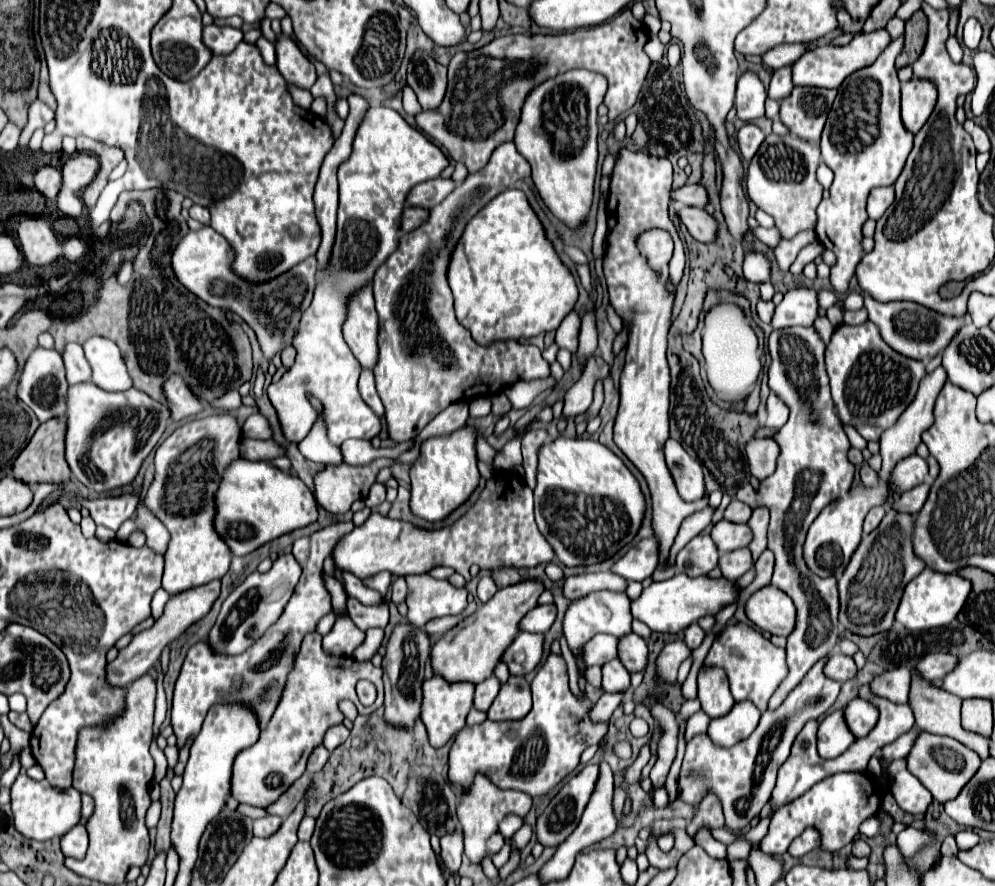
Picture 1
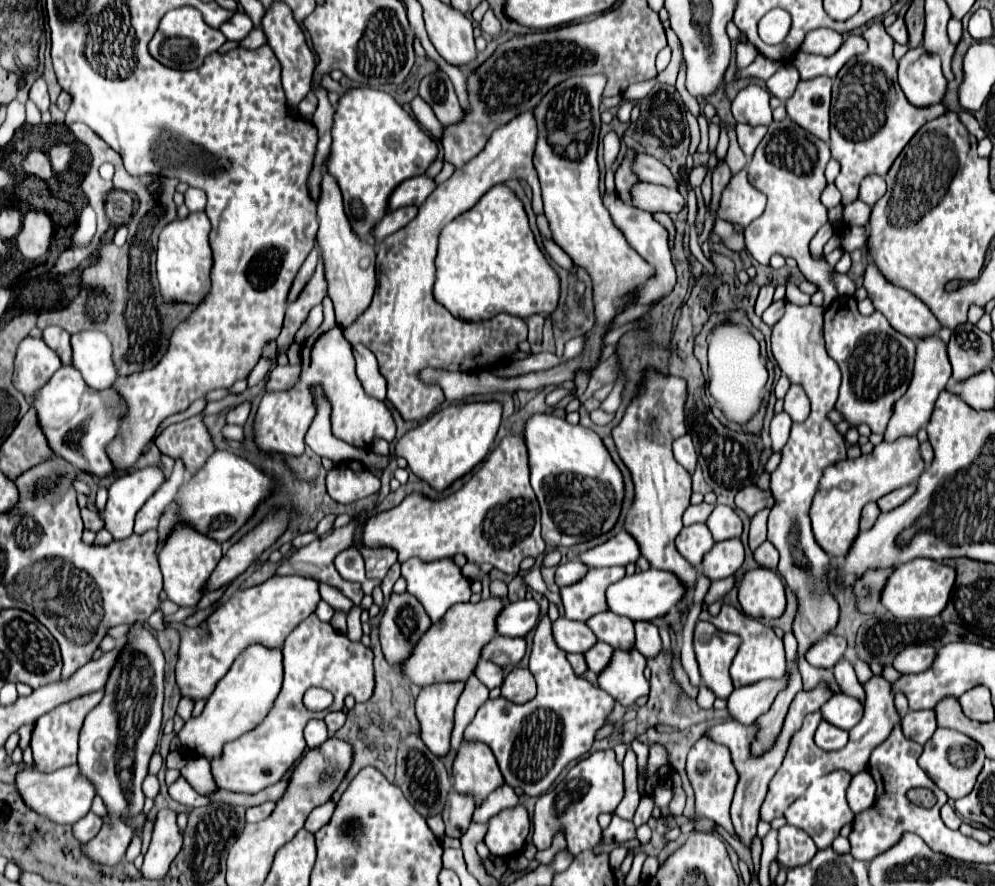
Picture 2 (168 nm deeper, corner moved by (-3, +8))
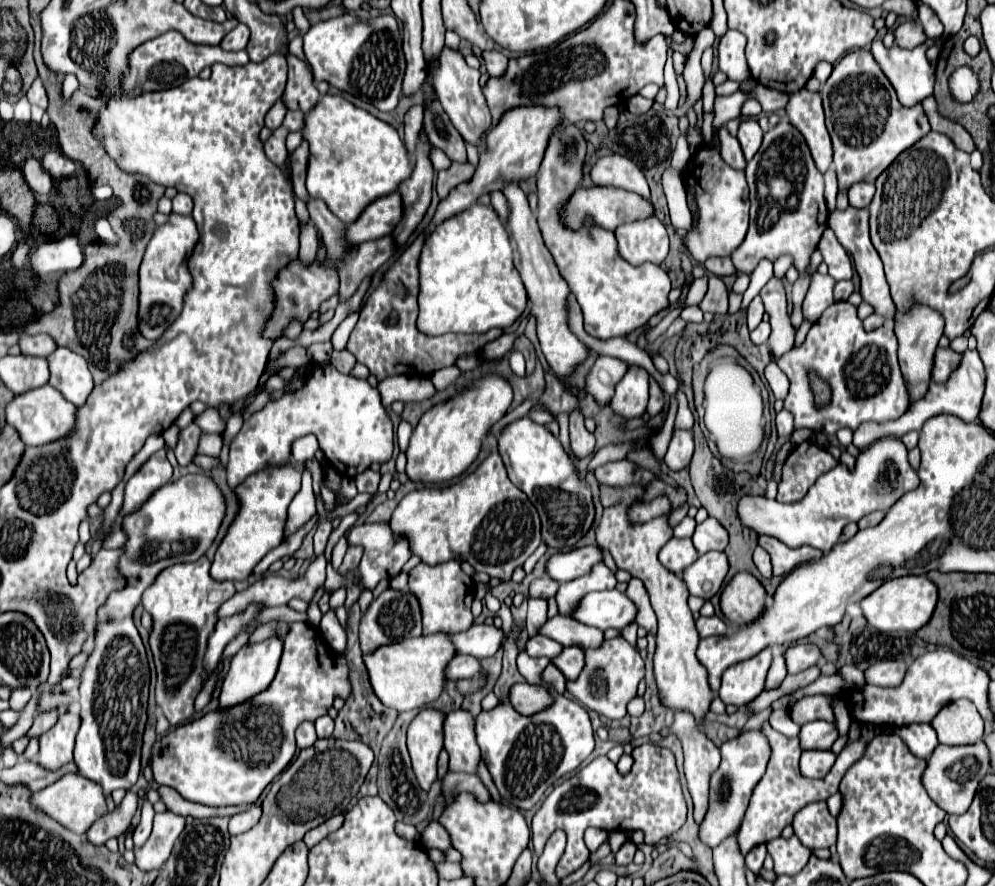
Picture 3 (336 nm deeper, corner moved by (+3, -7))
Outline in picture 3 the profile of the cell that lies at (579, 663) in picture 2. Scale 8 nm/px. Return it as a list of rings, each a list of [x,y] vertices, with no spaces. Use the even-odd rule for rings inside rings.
[[[547,665],[547,669],[543,671],[543,679],[557,691],[557,693],[565,693],[565,677],[559,673],[559,669],[555,669],[555,665]]]

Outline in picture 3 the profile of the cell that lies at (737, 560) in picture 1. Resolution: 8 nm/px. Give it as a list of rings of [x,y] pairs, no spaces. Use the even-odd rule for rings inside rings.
[[[709,551],[691,563],[685,573],[681,573],[681,579],[685,581],[689,595],[711,599],[721,589],[727,571],[727,555],[721,551]]]

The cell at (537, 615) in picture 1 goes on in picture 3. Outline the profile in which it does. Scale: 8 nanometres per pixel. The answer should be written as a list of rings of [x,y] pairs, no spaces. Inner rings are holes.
[[[471,625],[467,631],[453,633],[451,639],[457,653],[483,659],[483,657],[495,655],[495,651],[501,647],[503,631],[489,625]]]

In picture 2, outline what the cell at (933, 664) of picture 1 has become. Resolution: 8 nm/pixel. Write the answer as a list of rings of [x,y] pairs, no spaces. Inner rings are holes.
[[[911,644],[907,646],[895,660],[893,660],[893,668],[899,670],[901,674],[919,674],[925,672],[933,660],[935,660],[935,648],[925,644]]]

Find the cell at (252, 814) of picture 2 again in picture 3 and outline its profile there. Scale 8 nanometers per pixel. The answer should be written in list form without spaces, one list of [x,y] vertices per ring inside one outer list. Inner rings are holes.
[[[259,803],[249,805],[245,811],[233,815],[229,819],[229,833],[231,835],[239,835],[239,833],[249,831],[259,821],[259,817],[261,817],[261,805]]]

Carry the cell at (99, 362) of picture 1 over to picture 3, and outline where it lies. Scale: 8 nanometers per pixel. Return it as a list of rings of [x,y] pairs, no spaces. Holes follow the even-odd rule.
[[[57,347],[47,357],[47,363],[51,373],[47,385],[61,391],[61,395],[65,395],[75,407],[81,407],[93,389],[93,377],[85,359],[65,347]]]

